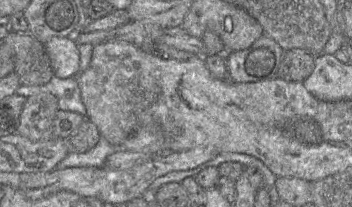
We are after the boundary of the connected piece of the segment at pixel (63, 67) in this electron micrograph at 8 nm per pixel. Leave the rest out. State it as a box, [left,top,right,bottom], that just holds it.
[44,37,79,77]

